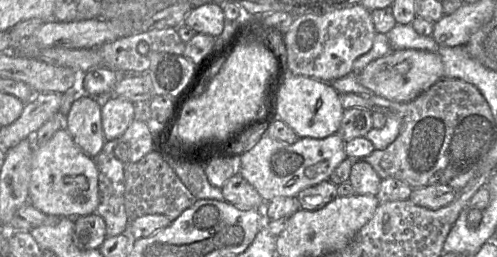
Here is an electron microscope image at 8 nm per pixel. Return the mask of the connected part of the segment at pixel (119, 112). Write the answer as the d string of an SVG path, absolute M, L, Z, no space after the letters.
M108 96L102 100L101 121L105 141L114 140L123 135L134 119L133 102L115 96Z

